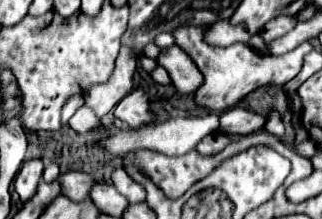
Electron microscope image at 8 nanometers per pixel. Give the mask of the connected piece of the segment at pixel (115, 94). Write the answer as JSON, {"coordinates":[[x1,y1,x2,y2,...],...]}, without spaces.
{"coordinates":[[122,46,116,60,116,70,110,80,104,84,90,86,90,90,82,94,84,102,94,108,98,118,108,114,133,89,133,73,136,67,135,51,126,50,126,46]]}

